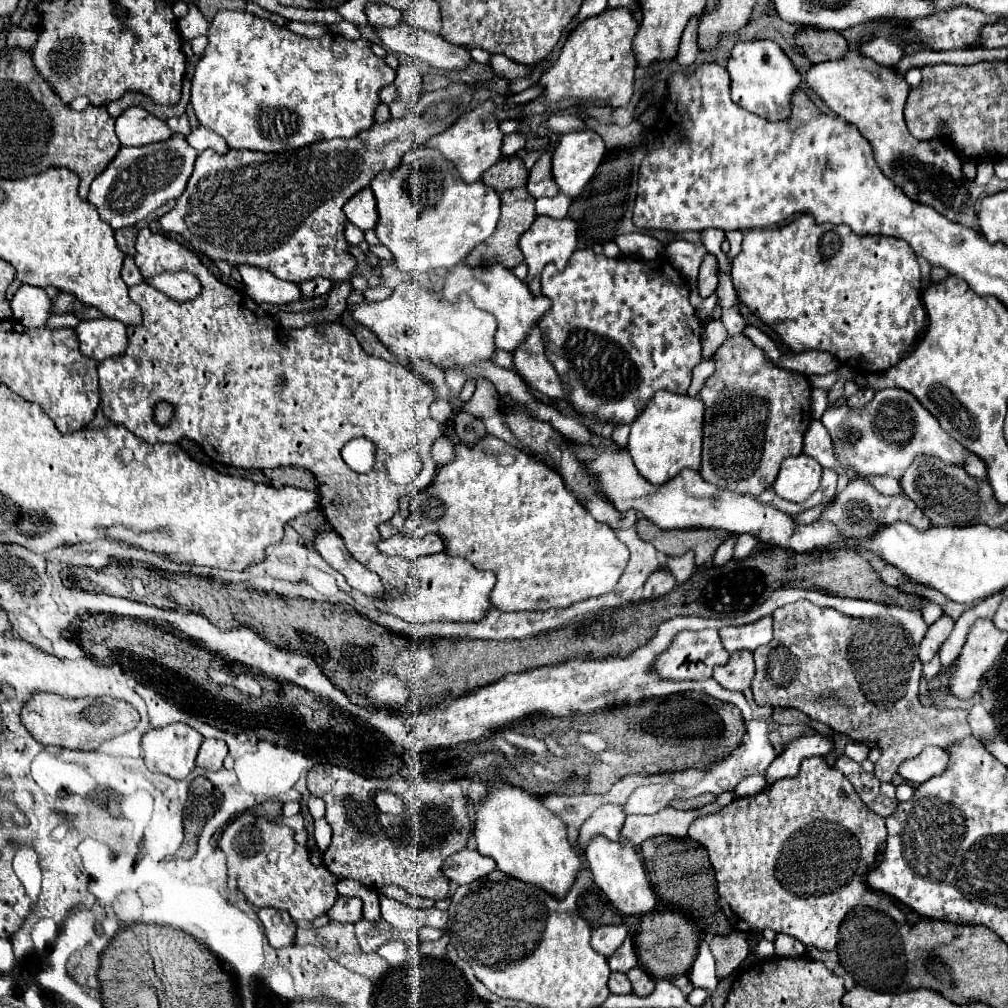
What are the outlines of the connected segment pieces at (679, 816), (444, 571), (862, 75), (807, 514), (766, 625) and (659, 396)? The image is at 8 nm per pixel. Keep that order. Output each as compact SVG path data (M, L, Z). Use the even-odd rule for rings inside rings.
M707 805L707 807L697 809L697 811L677 811L673 807L665 807L653 815L629 815L626 817L621 835L625 839L631 839L635 847L639 847L641 841L655 837L655 835L685 837L689 825L699 815L715 813L719 807L721 805Z
M437 553L437 555L415 559L415 571L419 577L419 587L411 595L407 595L407 591L387 589L387 599L371 597L371 601L379 609L391 615L397 615L405 621L411 621L411 623L477 621L491 607L489 593L495 585L495 575L491 571L477 571L465 559L451 557L447 553Z
M849 47L847 55L837 61L815 63L807 69L807 85L827 103L831 111L853 123L859 133L871 143L875 161L883 175L895 181L911 199L931 205L935 211L951 221L959 221L979 231L975 201L979 193L971 195L971 187L961 173L961 159L943 139L917 141L903 119L903 107L909 93L905 75L895 67L877 65L873 59L861 55L859 47Z
M827 501L827 503L822 503L817 507L813 507L813 509L809 509L809 511L803 511L803 513L799 513L799 515L793 515L795 525L797 525L797 527L801 527L801 525L809 525L809 523L817 521L817 517L821 515L821 511L824 511L829 503L831 503L831 501Z
M767 615L755 623L739 625L739 627L721 627L719 629L723 647L733 653L733 651L755 651L761 645L767 645L773 639L773 619Z
M665 391L655 393L645 411L633 421L627 445L627 451L633 457L635 467L649 483L663 485L683 469L699 471L703 415L705 415L705 403L699 397L671 395Z

